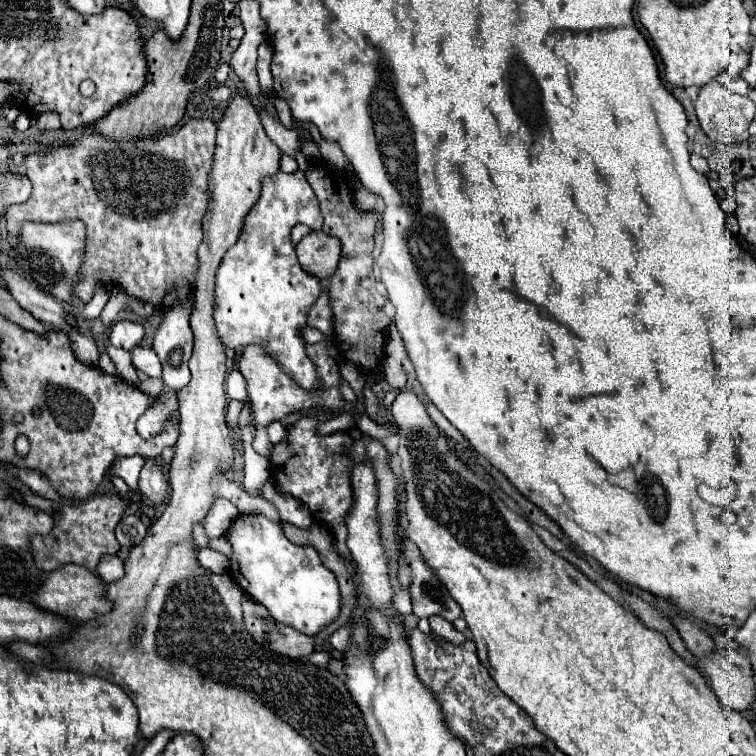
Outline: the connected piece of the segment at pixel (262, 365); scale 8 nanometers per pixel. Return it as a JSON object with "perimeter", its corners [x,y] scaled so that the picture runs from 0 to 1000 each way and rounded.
{"perimeter":[[[407,455],[405,466],[413,474],[421,500],[423,500],[423,513],[418,513],[418,516],[402,516],[399,511],[394,511],[381,495],[376,495],[376,489],[344,458],[325,458],[317,471],[315,487],[317,487],[323,503],[328,505],[328,524],[333,532],[333,548],[339,553],[336,595],[352,606],[357,606],[357,601],[360,601],[360,585],[354,582],[354,574],[352,574],[354,561],[373,556],[381,548],[392,548],[392,545],[402,545],[402,542],[413,542],[413,540],[426,542],[426,545],[447,545],[455,534],[455,526],[450,521],[447,481],[434,471],[431,455]]]}

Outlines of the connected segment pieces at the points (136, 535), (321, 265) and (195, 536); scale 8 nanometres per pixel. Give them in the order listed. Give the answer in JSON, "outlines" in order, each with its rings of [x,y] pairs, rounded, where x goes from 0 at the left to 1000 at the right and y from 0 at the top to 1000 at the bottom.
{"outlines":[[[[164,683],[153,696],[153,714],[159,722],[175,722],[193,709],[193,696],[185,690],[183,683]]],[[[410,307],[394,320],[392,336],[397,352],[407,362],[415,362],[418,368],[429,370],[444,360],[450,344],[450,317],[429,307]]],[[[262,690],[257,696],[257,701],[254,701],[254,720],[257,720],[259,728],[272,725],[272,720],[275,720],[275,709],[272,709],[272,701],[270,701],[270,693],[267,690]]]]}

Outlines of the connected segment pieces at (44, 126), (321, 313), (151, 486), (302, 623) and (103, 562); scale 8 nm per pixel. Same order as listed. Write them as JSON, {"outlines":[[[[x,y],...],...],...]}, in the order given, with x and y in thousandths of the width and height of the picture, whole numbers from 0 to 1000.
{"outlines":[[[[56,151],[56,153],[48,153],[42,159],[42,167],[50,169],[53,175],[58,172],[77,172],[79,169],[79,159],[74,151]]],[[[426,386],[423,394],[407,410],[407,429],[423,437],[431,447],[439,447],[439,413],[434,410],[434,389]]],[[[193,611],[188,624],[185,624],[185,651],[188,656],[193,656],[198,664],[209,667],[214,664],[221,655],[224,647],[224,639],[217,632],[217,619],[212,619],[212,614],[201,614],[201,611]]],[[[315,683],[307,696],[299,704],[299,714],[307,720],[307,733],[304,733],[304,754],[302,759],[310,765],[310,770],[339,796],[354,804],[360,817],[365,823],[376,823],[394,836],[405,841],[415,841],[423,836],[431,825],[437,825],[447,810],[450,810],[450,783],[447,783],[447,770],[444,762],[426,746],[421,730],[413,722],[392,722],[386,720],[370,690],[360,690],[352,683]]],[[[135,735],[124,757],[135,770],[146,772],[146,770],[153,770],[153,765],[164,759],[164,743],[156,735]]]]}

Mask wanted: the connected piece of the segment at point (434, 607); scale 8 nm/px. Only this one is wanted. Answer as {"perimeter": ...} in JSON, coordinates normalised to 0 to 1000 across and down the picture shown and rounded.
{"perimeter":[[[556,735],[542,738],[542,751],[545,751],[545,772],[542,772],[542,788],[545,788],[545,810],[553,817],[566,817],[566,815],[585,815],[593,823],[601,823],[608,817],[608,804],[603,796],[595,791],[593,780],[582,772],[582,767],[566,757],[566,749],[556,743]]]}

